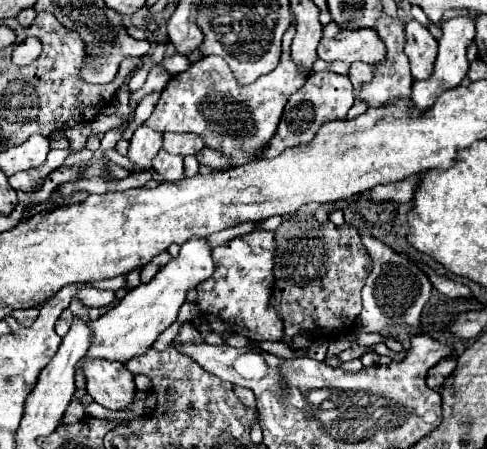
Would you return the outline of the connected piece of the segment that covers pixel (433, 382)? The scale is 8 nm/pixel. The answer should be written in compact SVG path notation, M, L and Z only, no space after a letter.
M451 358L441 360L437 366L433 366L433 368L429 370L429 374L427 374L427 386L429 386L431 390L435 390L435 392L441 392L445 380L453 374L455 366L457 366L457 364L455 364L455 360L451 360Z

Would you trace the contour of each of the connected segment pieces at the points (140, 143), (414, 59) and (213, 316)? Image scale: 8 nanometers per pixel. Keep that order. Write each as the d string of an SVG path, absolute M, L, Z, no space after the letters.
M141 124L131 138L127 156L139 168L151 168L151 160L161 150L161 144L163 144L163 134L159 134L157 130L151 130L147 124Z
M417 20L407 22L405 36L407 36L405 54L407 54L409 62L411 62L413 78L427 78L431 74L431 66L435 62L437 40Z
M255 230L251 234L237 236L225 246L217 246L213 258L217 262L215 274L199 284L199 310L201 316L211 324L211 328L223 336L243 334L253 342L263 340L281 340L283 338L283 320L271 306L273 294L273 266L275 266L275 232L273 230Z

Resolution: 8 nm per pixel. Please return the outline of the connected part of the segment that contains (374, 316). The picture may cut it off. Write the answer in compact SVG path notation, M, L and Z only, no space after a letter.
M361 232L361 242L367 248L373 270L363 286L363 310L355 320L357 332L389 332L397 338L405 348L411 346L411 338L421 330L421 312L431 296L431 282L427 274L411 260L395 254L389 246L375 240L373 236Z

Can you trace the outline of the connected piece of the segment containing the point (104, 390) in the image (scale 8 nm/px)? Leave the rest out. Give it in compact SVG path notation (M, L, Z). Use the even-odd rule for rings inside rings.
M85 358L83 360L83 374L87 378L87 392L89 396L99 402L101 406L109 410L125 410L135 396L135 384L133 384L133 374L115 360L103 360L103 358Z

